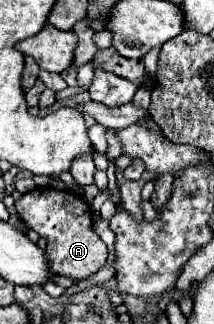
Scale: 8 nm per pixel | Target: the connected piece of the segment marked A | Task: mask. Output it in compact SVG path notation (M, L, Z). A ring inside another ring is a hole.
M38 186L16 200L16 212L30 230L34 230L48 242L46 258L54 274L72 280L84 280L106 264L108 248L94 232L92 208L80 194L74 194L70 190L54 190L50 186Z

